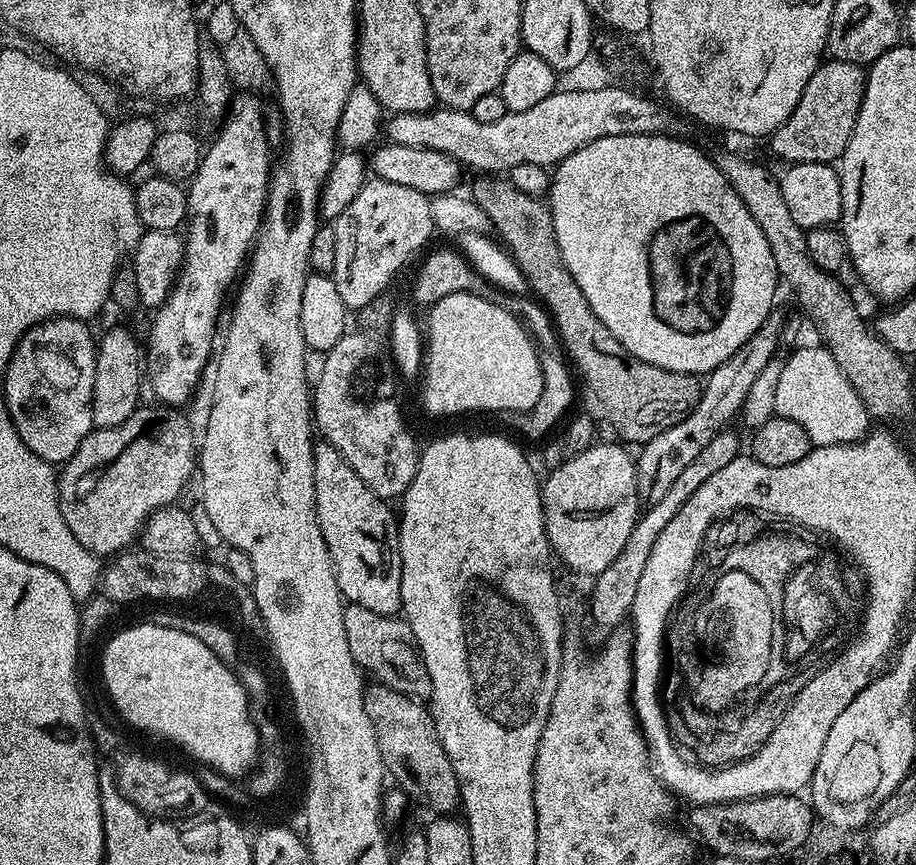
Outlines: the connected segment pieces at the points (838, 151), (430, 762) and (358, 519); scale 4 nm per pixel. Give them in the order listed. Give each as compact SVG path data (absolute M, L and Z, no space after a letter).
M831 58L825 59L814 70L794 114L786 118L784 125L772 133L770 143L772 152L780 160L793 164L832 164L844 155L850 142L852 128L858 118L858 110L864 97L866 72L861 65L842 62Z
M379 682L369 683L364 693L366 718L370 718L370 726L374 726L374 734L378 738L378 750L382 754L385 769L390 773L391 779L393 776L401 784L397 785L413 801L421 800L432 811L432 814L448 814L453 811L452 807L460 804L460 782L456 778L456 771L452 768L452 763L442 742L438 738L431 711L425 705L423 708L420 704L423 703L417 702L411 695L401 691L399 687L388 688Z
M327 442L315 445L314 486L316 487L316 521L332 559L332 569L340 587L340 595L348 604L357 604L374 614L395 616L400 606L400 530L397 513L392 513L389 501L382 500L354 474L350 462L338 448Z

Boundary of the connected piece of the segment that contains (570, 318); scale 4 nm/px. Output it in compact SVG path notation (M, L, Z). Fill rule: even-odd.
M480 174L475 178L477 180L470 191L471 199L488 215L494 230L496 228L501 236L499 239L503 247L525 276L531 295L551 316L571 367L578 376L580 371L581 378L596 395L605 418L621 436L619 439L629 440L624 441L629 445L643 446L662 434L662 430L670 430L670 426L690 415L700 400L701 381L687 372L675 372L642 362L642 358L630 354L622 342L618 342L618 338L606 330L606 326L592 312L590 302L586 302L586 294L582 294L578 282L574 282L562 258L562 250L558 250L551 207L539 196L522 194L511 179L496 174Z

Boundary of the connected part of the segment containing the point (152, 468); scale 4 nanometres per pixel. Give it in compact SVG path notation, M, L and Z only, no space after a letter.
M155 406L156 408L137 407L134 414L130 414L130 418L126 418L126 422L122 422L113 428L93 427L89 436L82 438L82 442L78 446L78 450L74 450L74 454L66 461L58 472L58 487L60 489L60 509L62 510L62 518L66 518L66 526L70 526L70 534L74 534L74 538L78 538L78 542L82 542L82 546L86 546L86 550L90 550L95 556L101 558L112 558L117 554L131 549L137 543L138 537L143 529L145 522L153 512L157 512L159 508L167 508L175 505L176 500L184 492L184 487L188 484L188 479L193 479L194 473L198 468L198 440L192 437L192 424L183 416L183 411L177 410L172 406Z

